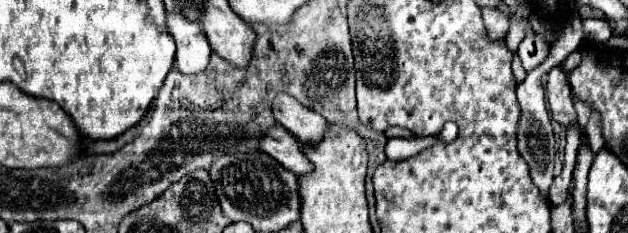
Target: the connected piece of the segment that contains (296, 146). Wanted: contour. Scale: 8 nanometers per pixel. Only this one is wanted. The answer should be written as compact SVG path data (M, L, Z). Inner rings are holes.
M279 124L265 134L265 138L261 140L261 150L279 160L283 168L295 172L297 176L311 174L313 166L311 160L305 158L303 144L299 144L297 138Z

